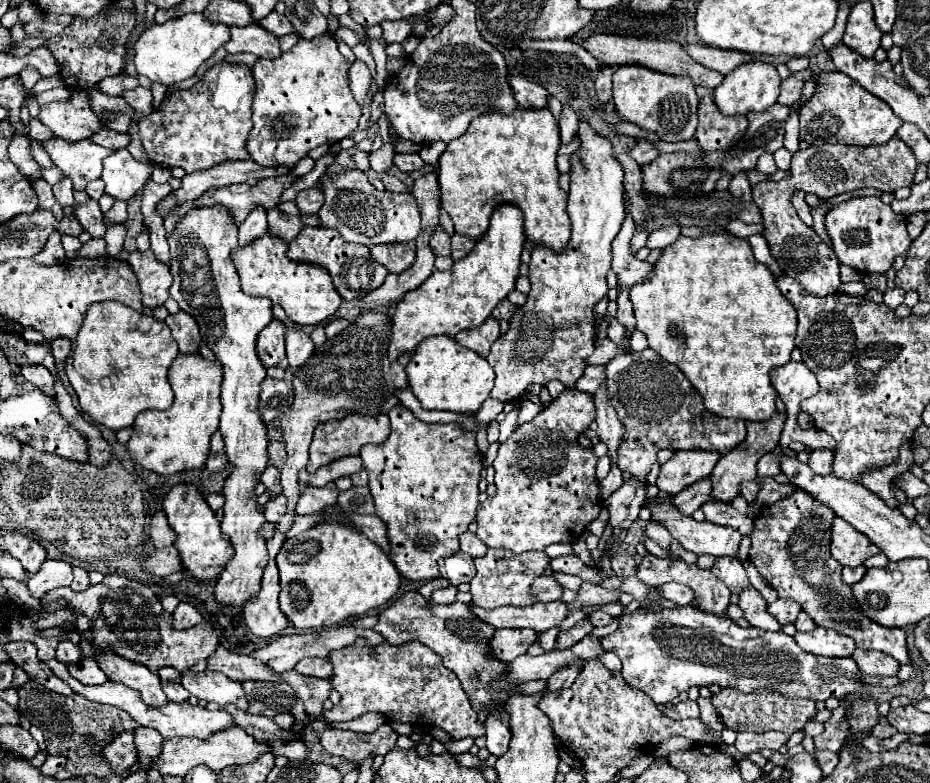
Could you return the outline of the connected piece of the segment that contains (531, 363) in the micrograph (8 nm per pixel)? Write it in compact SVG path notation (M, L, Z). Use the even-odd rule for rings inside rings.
M580 120L578 136L582 140L580 148L572 156L572 182L570 182L570 196L568 196L568 216L572 220L572 238L562 254L554 254L544 246L536 246L532 250L530 260L530 292L524 306L518 306L510 318L510 328L502 334L488 354L488 364L496 372L496 384L490 392L492 398L500 402L514 402L520 400L530 384L544 386L550 380L560 380L566 388L574 388L584 368L588 366L586 360L592 356L596 338L594 338L594 306L608 294L606 274L610 270L612 260L612 240L616 238L620 224L624 220L624 202L622 202L622 180L624 172L616 158L612 156L612 144L606 138L596 136L596 132Z

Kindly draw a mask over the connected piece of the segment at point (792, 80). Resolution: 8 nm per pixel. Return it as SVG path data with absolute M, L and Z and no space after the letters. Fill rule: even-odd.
M804 70L804 72L798 72L798 74L790 74L782 86L780 86L780 96L778 96L778 104L782 106L792 106L798 98L800 98L800 90L804 86L804 82L808 78L812 78L812 70Z

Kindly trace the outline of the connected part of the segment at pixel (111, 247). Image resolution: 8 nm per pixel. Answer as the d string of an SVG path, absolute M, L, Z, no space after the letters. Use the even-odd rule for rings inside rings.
M106 224L108 226L108 232L106 232L106 242L108 242L108 254L110 256L116 256L120 254L122 250L122 242L124 242L124 234L126 234L126 226L124 224Z

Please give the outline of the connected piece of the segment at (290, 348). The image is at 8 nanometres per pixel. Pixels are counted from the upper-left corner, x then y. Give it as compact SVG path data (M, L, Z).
M286 330L286 358L292 368L298 368L314 352L310 336L302 330Z

